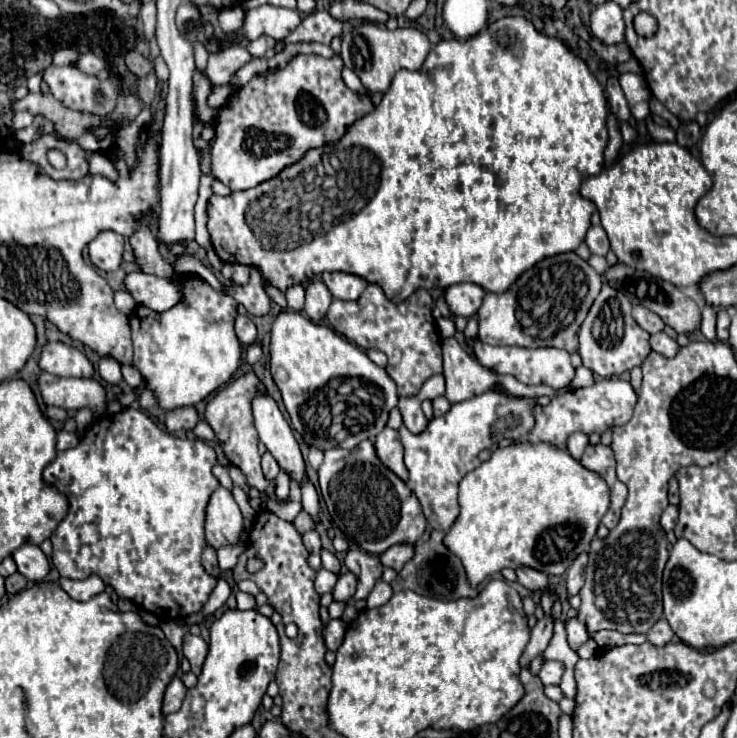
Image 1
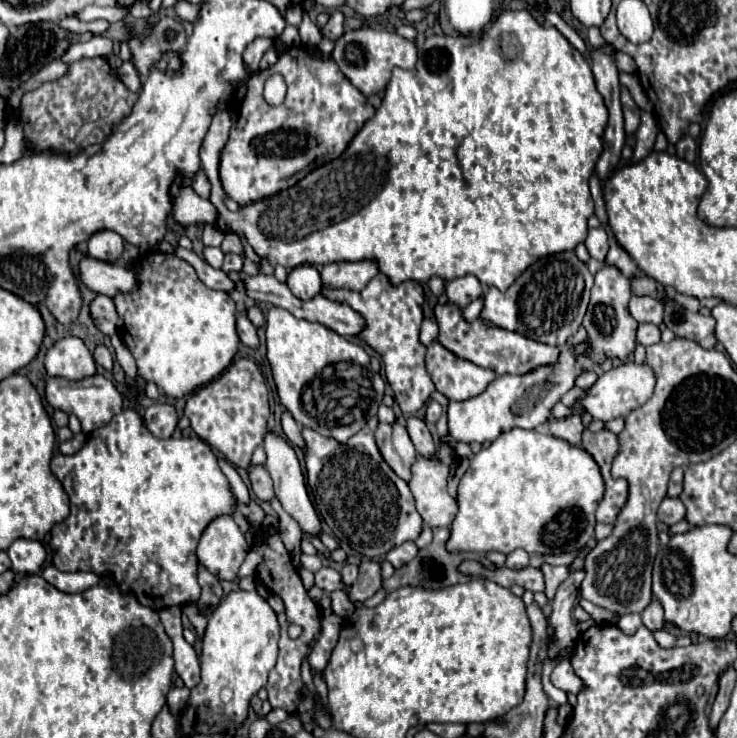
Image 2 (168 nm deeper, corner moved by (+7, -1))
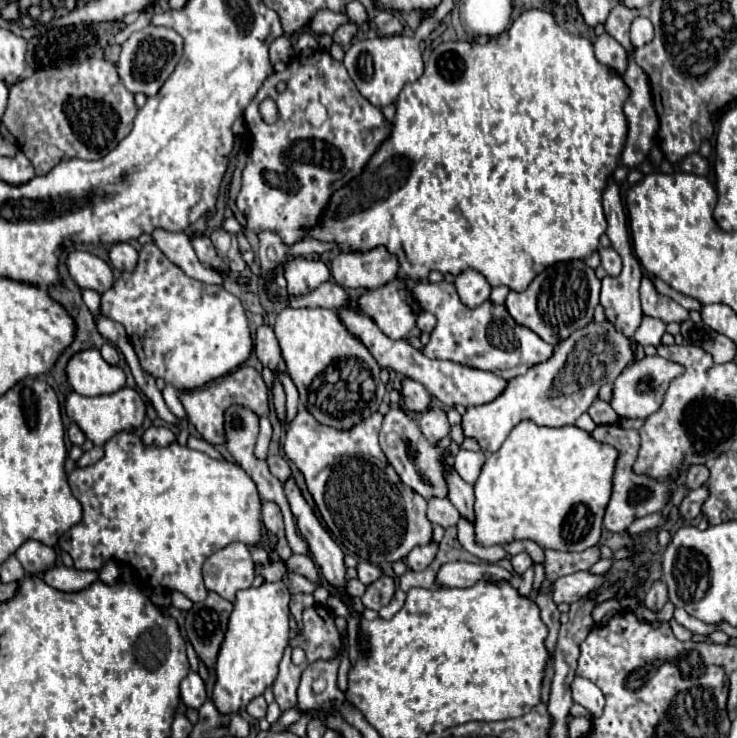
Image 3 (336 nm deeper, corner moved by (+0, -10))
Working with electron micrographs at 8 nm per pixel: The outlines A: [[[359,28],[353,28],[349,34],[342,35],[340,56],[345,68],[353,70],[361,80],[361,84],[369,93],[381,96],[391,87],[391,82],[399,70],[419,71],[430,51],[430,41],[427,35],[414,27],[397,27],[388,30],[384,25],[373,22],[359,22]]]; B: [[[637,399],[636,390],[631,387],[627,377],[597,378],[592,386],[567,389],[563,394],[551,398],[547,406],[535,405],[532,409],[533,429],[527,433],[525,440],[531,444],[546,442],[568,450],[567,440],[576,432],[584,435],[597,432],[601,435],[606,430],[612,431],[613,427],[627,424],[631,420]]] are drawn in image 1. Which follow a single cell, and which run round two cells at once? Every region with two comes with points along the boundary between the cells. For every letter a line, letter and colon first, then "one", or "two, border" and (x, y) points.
A: one
B: one

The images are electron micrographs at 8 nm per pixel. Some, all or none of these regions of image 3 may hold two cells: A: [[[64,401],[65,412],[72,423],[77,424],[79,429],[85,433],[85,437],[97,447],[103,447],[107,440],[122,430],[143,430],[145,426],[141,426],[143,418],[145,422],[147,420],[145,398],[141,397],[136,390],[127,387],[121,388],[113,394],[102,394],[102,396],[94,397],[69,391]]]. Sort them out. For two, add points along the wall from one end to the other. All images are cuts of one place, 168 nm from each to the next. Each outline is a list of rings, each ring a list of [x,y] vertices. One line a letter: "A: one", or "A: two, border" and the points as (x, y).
A: one

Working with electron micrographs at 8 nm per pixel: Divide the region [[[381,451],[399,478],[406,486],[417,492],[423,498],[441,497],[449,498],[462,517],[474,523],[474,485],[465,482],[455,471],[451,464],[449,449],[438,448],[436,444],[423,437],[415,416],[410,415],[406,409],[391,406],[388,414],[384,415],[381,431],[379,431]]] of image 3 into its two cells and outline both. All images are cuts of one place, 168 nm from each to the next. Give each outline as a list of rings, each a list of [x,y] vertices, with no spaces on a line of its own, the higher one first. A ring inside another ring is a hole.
[[[391,406],[388,414],[384,415],[381,431],[379,431],[379,442],[381,451],[399,478],[406,486],[417,492],[423,498],[441,497],[448,494],[447,484],[444,476],[445,465],[450,464],[449,449],[438,448],[436,444],[427,441],[423,437],[415,416],[410,415],[406,409]]]
[[[451,463],[445,465],[444,476],[448,489],[446,498],[449,498],[462,517],[474,523],[474,485],[462,480]]]

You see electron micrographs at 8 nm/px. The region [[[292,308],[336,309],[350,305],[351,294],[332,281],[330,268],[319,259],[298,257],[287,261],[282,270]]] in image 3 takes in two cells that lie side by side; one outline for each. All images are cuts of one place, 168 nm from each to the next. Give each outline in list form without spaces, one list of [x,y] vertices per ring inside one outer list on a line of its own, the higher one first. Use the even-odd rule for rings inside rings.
[[[298,257],[287,261],[282,270],[288,295],[305,296],[332,279],[330,268],[319,259]]]
[[[329,279],[313,290],[313,292],[299,297],[288,296],[292,308],[327,308],[336,309],[343,305],[350,305],[351,294],[345,291],[342,286]]]

